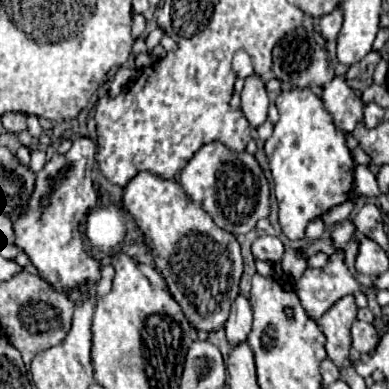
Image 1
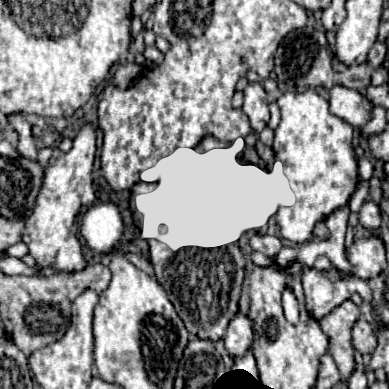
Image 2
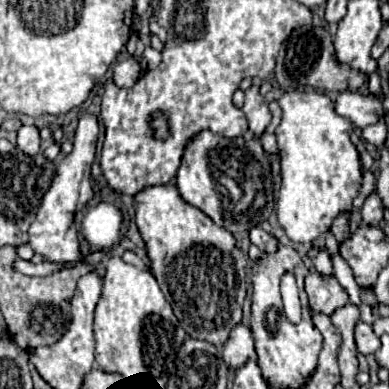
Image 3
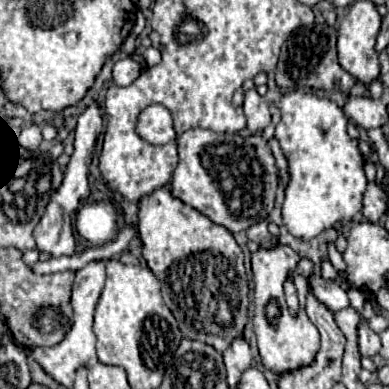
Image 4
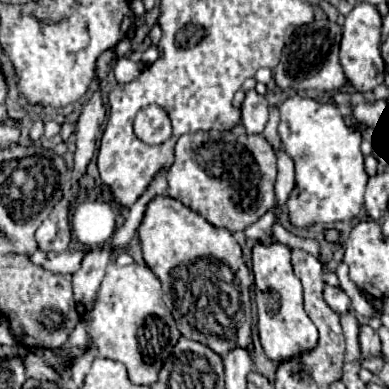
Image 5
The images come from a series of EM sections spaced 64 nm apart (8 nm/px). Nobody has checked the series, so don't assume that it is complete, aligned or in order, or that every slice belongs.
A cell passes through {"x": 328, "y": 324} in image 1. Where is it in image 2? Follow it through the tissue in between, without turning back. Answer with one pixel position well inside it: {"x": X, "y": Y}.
{"x": 338, "y": 327}

